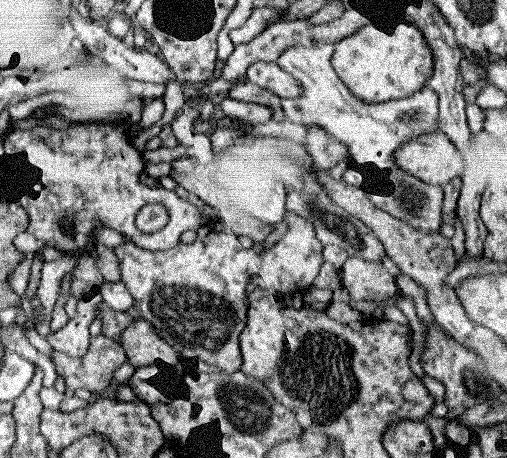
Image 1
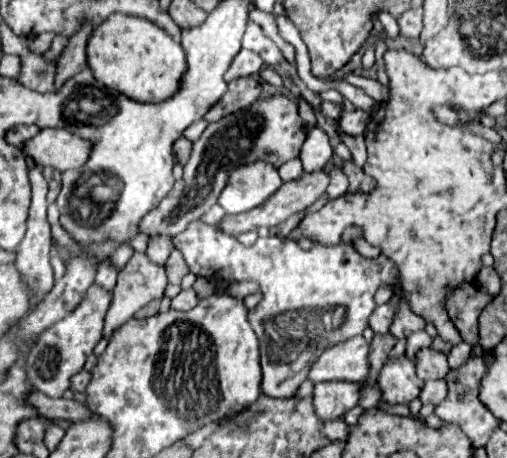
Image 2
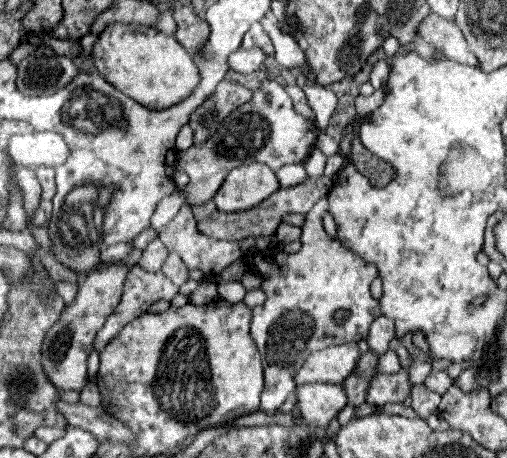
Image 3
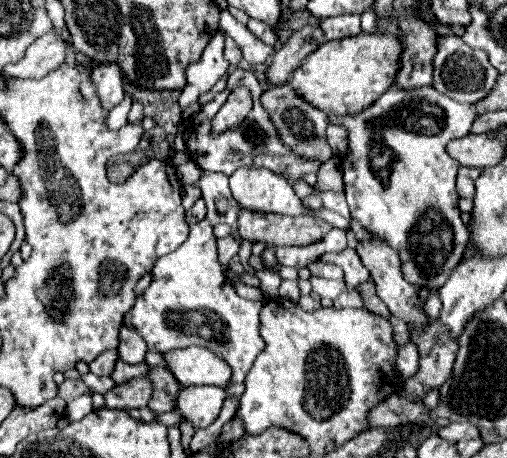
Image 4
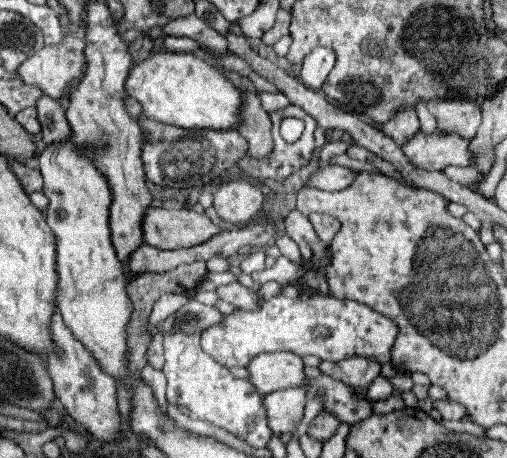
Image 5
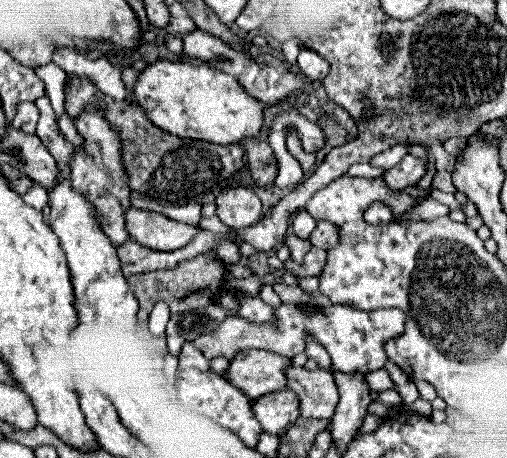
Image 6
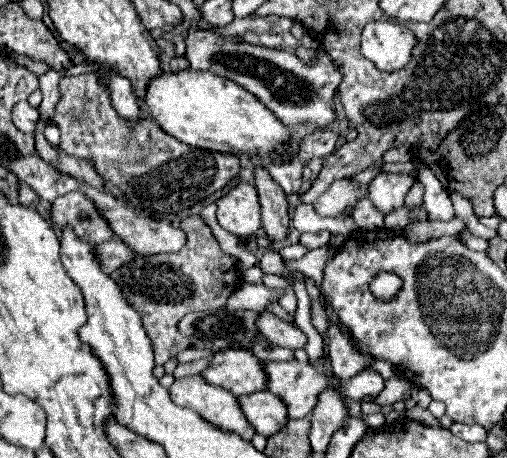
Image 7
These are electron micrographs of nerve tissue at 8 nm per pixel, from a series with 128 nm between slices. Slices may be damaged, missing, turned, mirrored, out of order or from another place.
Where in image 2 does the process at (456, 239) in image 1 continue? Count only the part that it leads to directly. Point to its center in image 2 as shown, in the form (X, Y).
(60, 269)

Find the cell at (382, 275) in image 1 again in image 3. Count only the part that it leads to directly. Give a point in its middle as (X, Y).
(141, 289)

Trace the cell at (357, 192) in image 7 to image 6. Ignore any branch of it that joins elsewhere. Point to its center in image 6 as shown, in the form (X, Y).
(464, 334)

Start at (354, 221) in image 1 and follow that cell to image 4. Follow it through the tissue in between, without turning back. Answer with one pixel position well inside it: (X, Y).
(224, 153)

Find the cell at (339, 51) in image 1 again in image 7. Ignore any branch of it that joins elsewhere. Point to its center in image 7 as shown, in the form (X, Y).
(200, 109)

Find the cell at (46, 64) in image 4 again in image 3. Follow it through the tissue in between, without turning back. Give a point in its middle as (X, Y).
(445, 35)

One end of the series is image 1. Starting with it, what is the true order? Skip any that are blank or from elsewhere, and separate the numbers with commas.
1, 2, 3, 4, 5, 6, 7

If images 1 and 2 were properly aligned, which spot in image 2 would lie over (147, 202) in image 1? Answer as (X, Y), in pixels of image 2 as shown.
(355, 213)

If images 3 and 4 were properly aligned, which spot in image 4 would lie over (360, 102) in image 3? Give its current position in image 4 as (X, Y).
(146, 102)

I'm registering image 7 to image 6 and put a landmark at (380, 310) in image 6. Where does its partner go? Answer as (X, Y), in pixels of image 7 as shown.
(380, 310)

